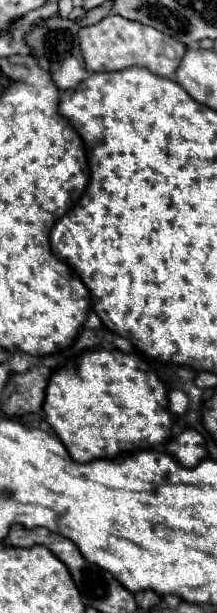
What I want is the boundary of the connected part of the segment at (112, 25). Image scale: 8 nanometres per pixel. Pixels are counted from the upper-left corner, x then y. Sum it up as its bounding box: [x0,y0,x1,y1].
[79,16,185,78]

